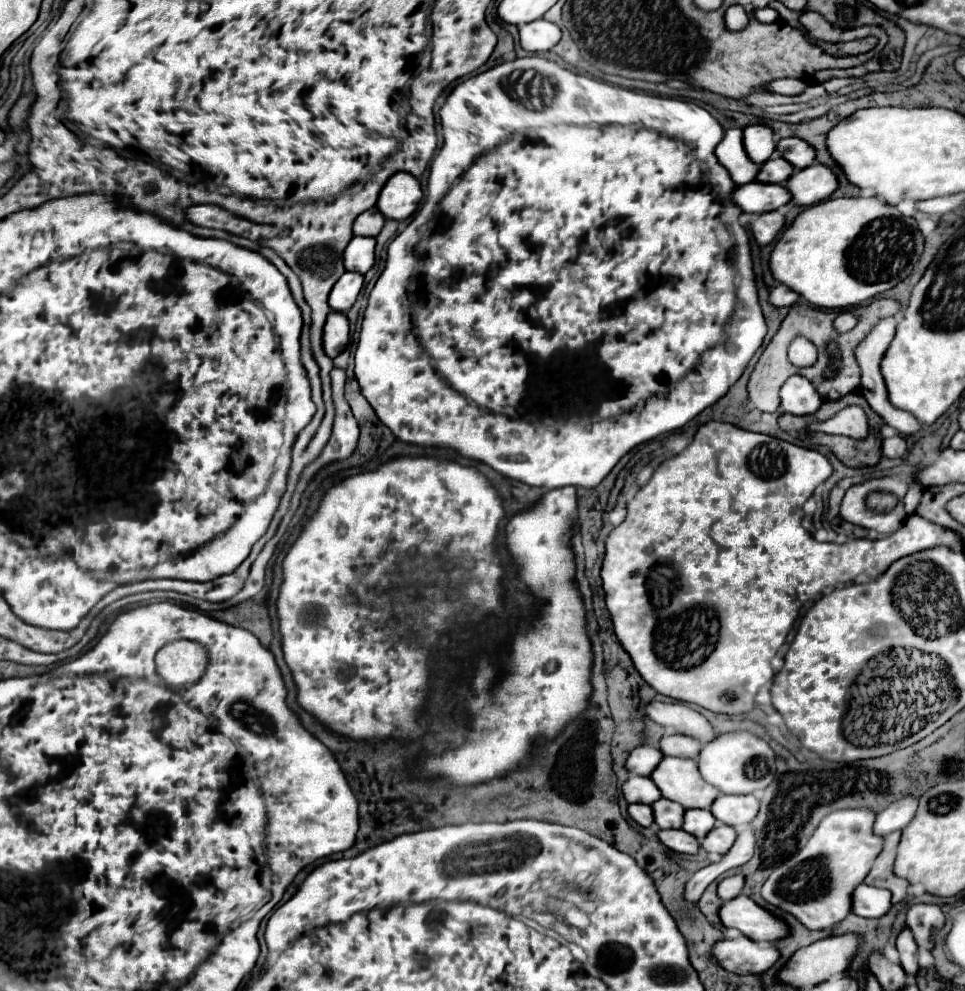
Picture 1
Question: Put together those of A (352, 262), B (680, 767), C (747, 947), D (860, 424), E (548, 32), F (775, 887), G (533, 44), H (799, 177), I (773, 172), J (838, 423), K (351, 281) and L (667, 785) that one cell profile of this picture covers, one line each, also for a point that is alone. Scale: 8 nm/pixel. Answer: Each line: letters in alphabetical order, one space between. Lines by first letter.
A
B L
C
D J
E G
F
H
I
K

